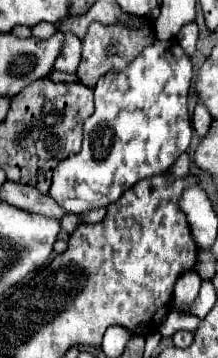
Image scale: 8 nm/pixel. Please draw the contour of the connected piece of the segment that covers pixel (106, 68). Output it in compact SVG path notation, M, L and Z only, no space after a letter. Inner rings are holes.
M92 22L88 26L88 32L86 32L84 40L82 40L82 60L80 60L80 66L78 66L80 82L88 88L94 88L96 82L106 72L122 70L122 66L128 66L128 62L132 62L132 58L136 58L136 54L140 50L144 50L146 46L150 46L154 40L156 40L156 36L154 36L154 30L152 30L150 24L140 28L140 30L132 30L132 28L116 26L116 24L104 26L100 22Z

